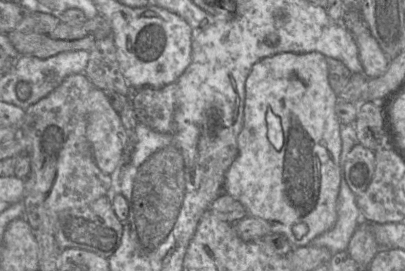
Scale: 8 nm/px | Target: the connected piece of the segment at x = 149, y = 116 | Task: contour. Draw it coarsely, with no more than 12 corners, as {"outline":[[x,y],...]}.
{"outline":[[176,82],[133,89],[138,122],[173,130]]}

